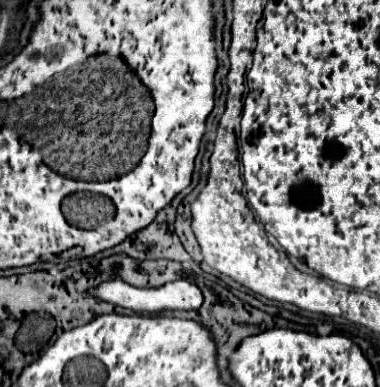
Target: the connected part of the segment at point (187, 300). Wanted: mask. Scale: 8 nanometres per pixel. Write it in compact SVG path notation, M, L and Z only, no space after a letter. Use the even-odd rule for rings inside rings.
M122 280L102 282L94 296L130 310L160 312L160 310L198 310L202 292L188 280L174 280L160 288L134 288Z

